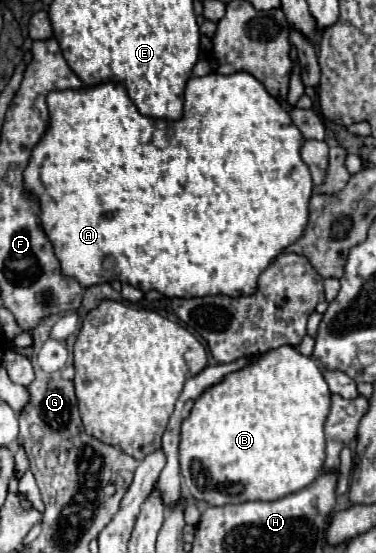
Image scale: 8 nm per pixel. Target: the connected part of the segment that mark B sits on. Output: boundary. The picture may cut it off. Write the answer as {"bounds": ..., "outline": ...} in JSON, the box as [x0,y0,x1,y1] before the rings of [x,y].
{"bounds":[179,346,331,506],"outline":[[[293,346],[253,356],[249,366],[227,374],[223,382],[209,388],[181,424],[179,452],[187,490],[195,500],[211,506],[227,506],[249,500],[273,502],[313,484],[325,462],[323,424],[329,416],[329,406],[331,392],[313,358],[299,354]]]}

